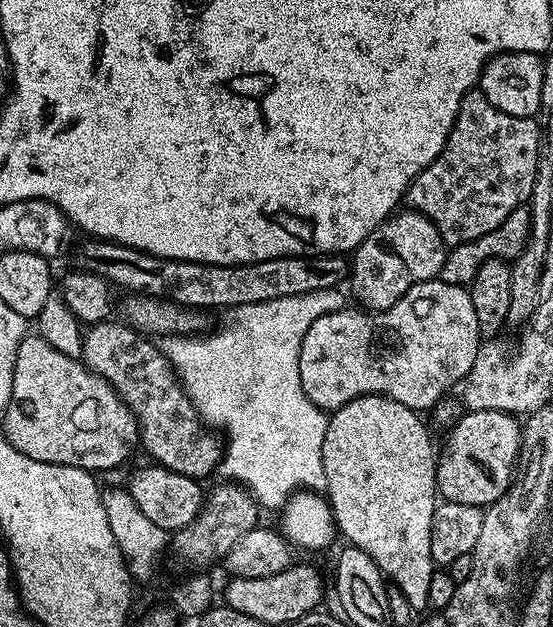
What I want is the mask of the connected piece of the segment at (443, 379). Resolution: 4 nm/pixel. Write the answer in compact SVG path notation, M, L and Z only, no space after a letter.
M436 277L424 283L414 283L392 307L384 311L351 310L334 311L317 317L317 321L313 321L313 325L309 325L309 333L305 333L305 337L301 341L301 357L299 358L301 385L305 389L309 401L313 401L313 405L317 405L322 411L333 413L362 395L384 395L414 411L420 413L430 412L435 404L450 392L447 391L450 387L458 388L462 384L469 373L469 369L473 369L473 361L477 361L477 353L481 346L481 336L477 325L477 313L473 313L471 292L466 286L449 285Z

